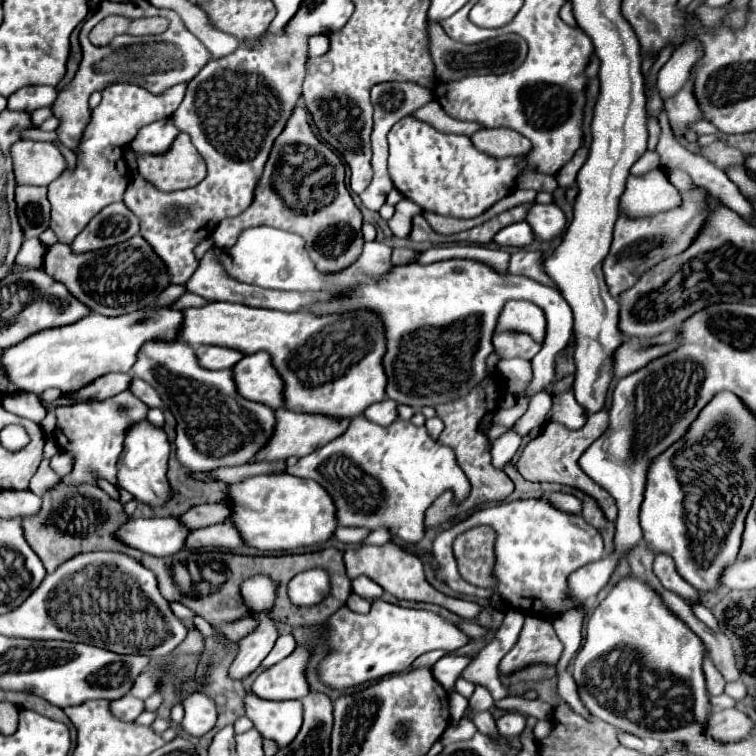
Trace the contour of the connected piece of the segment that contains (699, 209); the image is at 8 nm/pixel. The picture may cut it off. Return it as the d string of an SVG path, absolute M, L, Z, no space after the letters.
M692 186L690 190L680 192L680 196L682 196L680 206L654 216L644 216L644 218L630 218L624 214L618 216L614 226L612 246L604 260L604 278L614 298L618 298L622 290L628 290L642 276L644 270L650 270L658 262L684 252L698 238L700 230L710 218L710 212L722 206L720 200L710 196L700 186Z

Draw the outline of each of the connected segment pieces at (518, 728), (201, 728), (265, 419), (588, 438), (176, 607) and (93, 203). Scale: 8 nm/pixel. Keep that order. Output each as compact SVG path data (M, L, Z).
M508 712L508 714L500 716L496 724L504 736L518 736L526 726L526 718L518 712Z
M192 694L184 700L184 710L186 710L186 716L182 720L182 728L186 734L190 736L204 736L214 724L216 724L216 706L212 702L212 698L208 694Z
M148 340L130 370L134 378L148 382L174 414L176 426L176 458L190 472L212 470L216 466L248 464L258 448L270 438L274 426L274 410L244 400L236 394L230 370L204 370L198 366L192 346L176 340Z
M606 410L590 414L588 422L580 430L570 430L558 422L548 422L542 428L540 436L536 436L524 448L522 458L518 462L518 470L522 470L522 476L530 482L558 482L558 484L568 484L572 488L582 490L584 494L588 494L590 498L594 498L598 502L598 506L604 512L608 522L616 522L616 502L606 494L606 490L602 490L600 486L594 486L594 482L590 482L590 478L586 478L586 474L582 474L582 470L578 466L578 458L582 456L586 446L590 446L598 436L602 436L602 432L606 430L606 422L608 422Z
M170 602L169 605L173 613L184 621L192 622L193 618L196 616L193 611L180 602Z
M110 84L102 90L102 102L90 110L88 126L82 132L76 152L76 166L66 168L48 186L48 200L52 206L50 228L58 236L58 242L72 244L82 228L108 204L120 202L130 182L124 148L134 140L138 130L150 122L170 118L184 98L186 84L166 88L162 94L152 94L136 84Z

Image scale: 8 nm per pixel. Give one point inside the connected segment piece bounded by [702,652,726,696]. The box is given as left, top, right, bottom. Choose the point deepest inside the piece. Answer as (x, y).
(714, 681)

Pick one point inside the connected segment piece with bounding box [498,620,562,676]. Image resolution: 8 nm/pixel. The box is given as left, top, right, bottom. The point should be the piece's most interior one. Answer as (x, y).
(538, 644)

